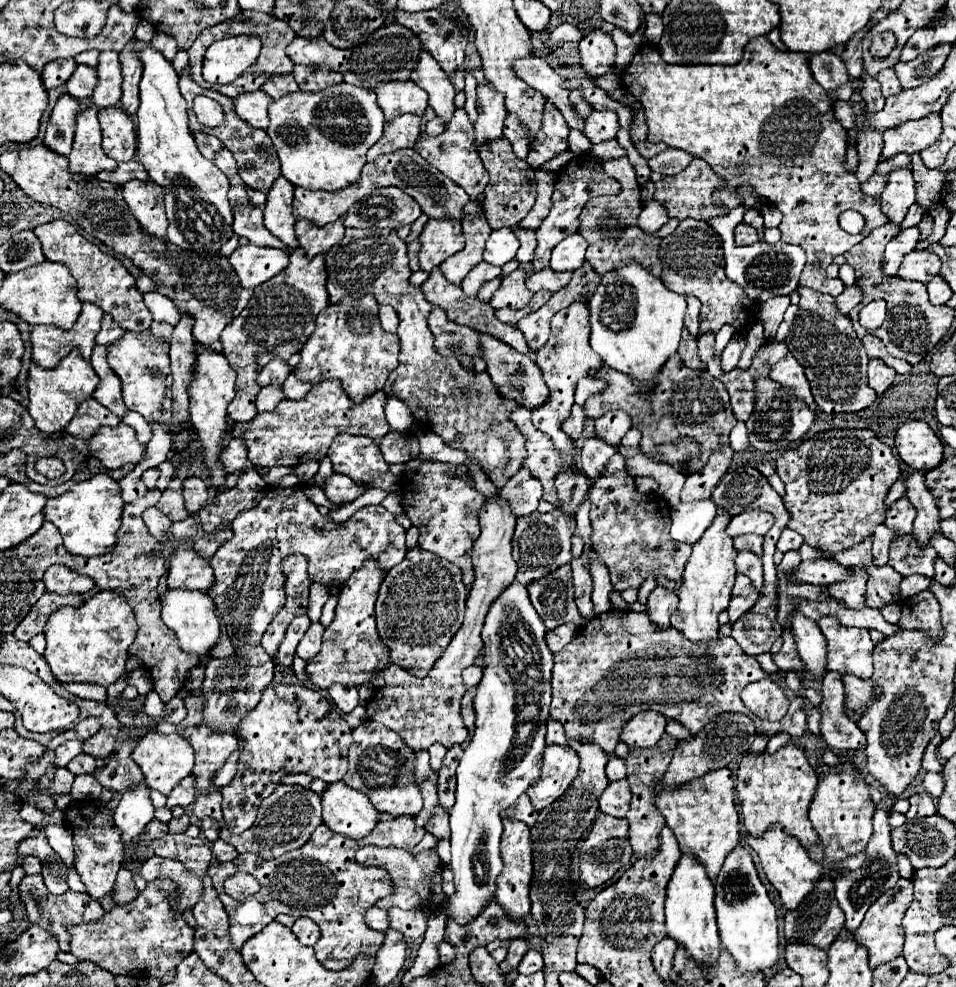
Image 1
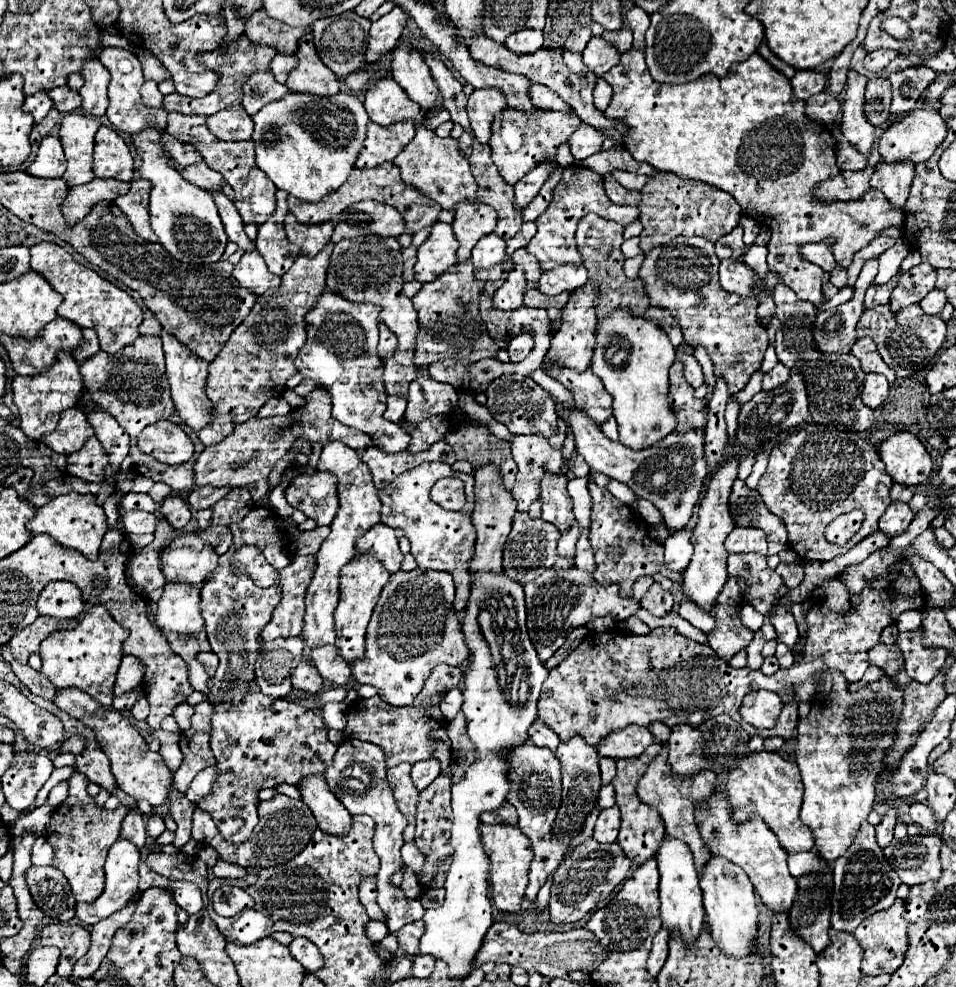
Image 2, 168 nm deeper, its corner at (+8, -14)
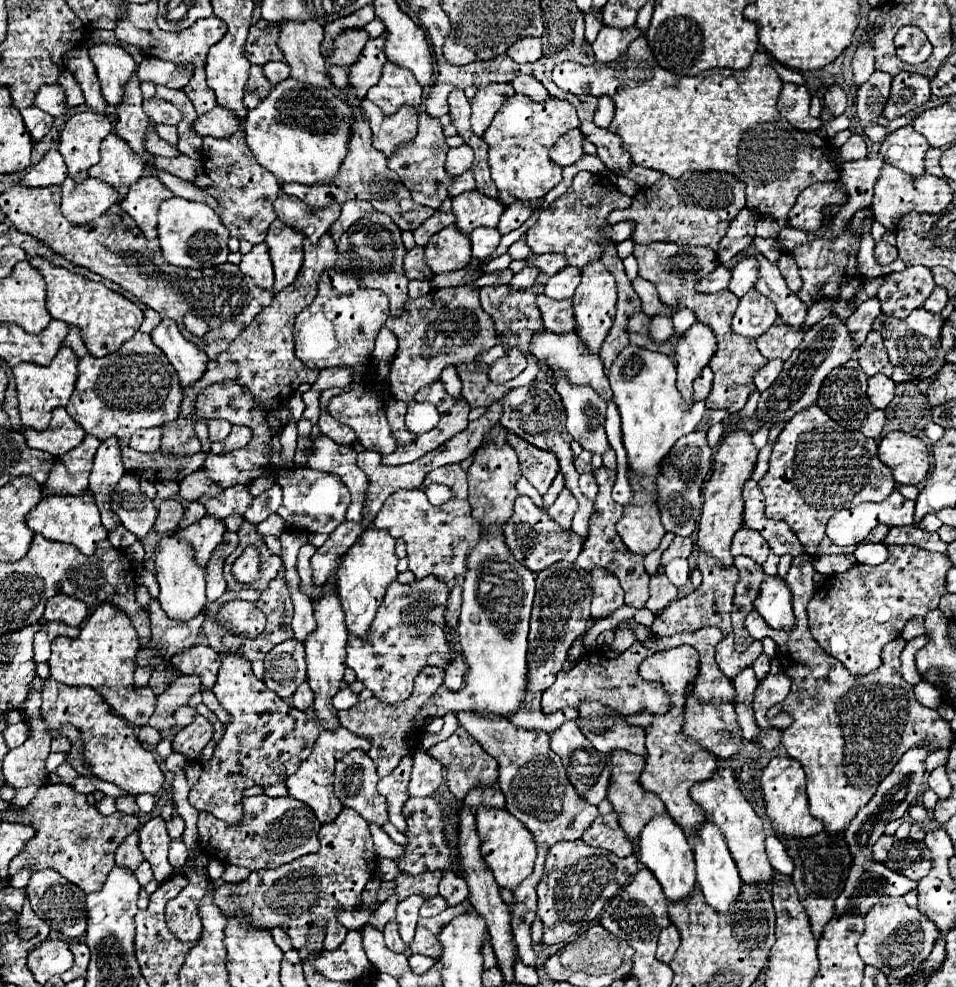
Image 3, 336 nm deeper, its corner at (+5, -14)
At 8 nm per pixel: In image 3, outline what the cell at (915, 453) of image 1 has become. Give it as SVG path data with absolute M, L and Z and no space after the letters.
M887 433L879 441L879 459L893 469L897 483L917 485L929 473L929 449L919 437L909 433Z

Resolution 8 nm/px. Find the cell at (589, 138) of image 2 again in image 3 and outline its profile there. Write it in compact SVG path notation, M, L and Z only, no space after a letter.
M571 129L567 135L563 135L555 147L551 149L551 159L555 163L559 163L561 167L567 167L567 165L573 165L575 161L581 159L583 155L583 139L585 135L579 131L579 129Z

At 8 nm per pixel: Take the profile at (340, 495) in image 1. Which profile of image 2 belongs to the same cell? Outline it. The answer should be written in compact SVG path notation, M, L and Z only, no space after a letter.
M300 473L292 479L292 483L286 489L286 501L294 507L300 509L308 519L314 519L316 525L330 525L336 511L338 511L338 493L336 493L336 475L332 473Z

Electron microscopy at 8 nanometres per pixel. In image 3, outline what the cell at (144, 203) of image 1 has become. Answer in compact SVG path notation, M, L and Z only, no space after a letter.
M151 175L141 177L137 183L133 183L119 205L135 219L137 227L147 239L157 239L157 209L167 197L173 197L173 193L163 187L157 177Z

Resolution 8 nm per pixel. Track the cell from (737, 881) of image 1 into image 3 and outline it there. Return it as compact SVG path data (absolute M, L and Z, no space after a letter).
M705 823L697 835L693 837L693 851L695 851L695 863L697 863L697 883L705 895L705 901L719 913L727 913L731 907L737 905L739 901L739 891L743 887L743 881L739 877L739 869L735 867L733 857L729 855L725 837L721 835L721 831L711 825Z

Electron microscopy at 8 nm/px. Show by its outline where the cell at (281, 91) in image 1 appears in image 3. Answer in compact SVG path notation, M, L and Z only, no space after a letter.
M251 65L249 81L247 81L247 87L245 87L243 105L245 105L247 109L255 109L255 107L271 93L271 89L273 89L273 85L271 85L271 81L263 75L263 67Z

